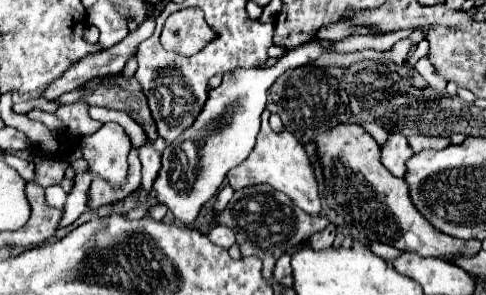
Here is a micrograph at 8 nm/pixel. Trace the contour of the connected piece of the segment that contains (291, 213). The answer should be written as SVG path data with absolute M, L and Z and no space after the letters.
M266 184L236 190L224 212L214 212L214 220L228 228L242 230L242 232L234 232L240 252L242 252L242 256L258 256L262 260L264 278L272 278L272 268L274 268L278 256L282 256L290 248L288 240L306 240L312 234L322 232L330 224L330 220L326 216L306 214L304 210L294 206L286 194L274 190L272 186L266 186Z

